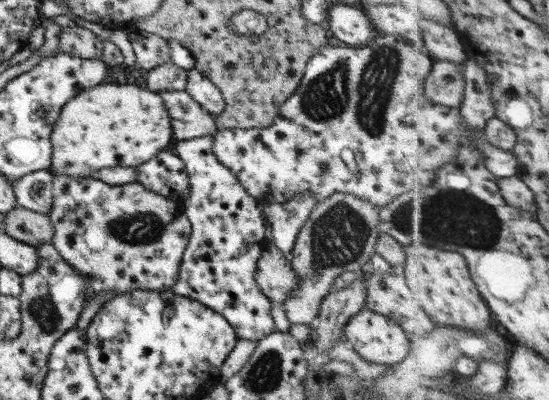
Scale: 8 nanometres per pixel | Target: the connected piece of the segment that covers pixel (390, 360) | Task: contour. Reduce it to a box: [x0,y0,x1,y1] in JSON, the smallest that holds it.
[343,308,410,366]

